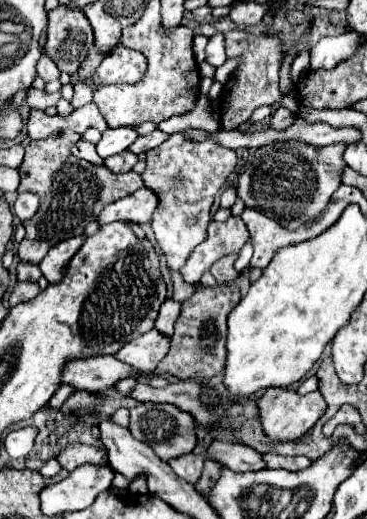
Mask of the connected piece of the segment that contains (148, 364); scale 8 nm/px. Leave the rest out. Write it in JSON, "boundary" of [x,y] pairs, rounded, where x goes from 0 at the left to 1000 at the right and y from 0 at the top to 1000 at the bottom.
{"boundary":[[[411,634],[406,642],[335,665],[313,680],[313,688],[346,703],[362,703],[368,715],[406,715],[422,711],[428,699],[455,684],[460,665],[466,665],[460,649],[428,642],[428,634]]]}

